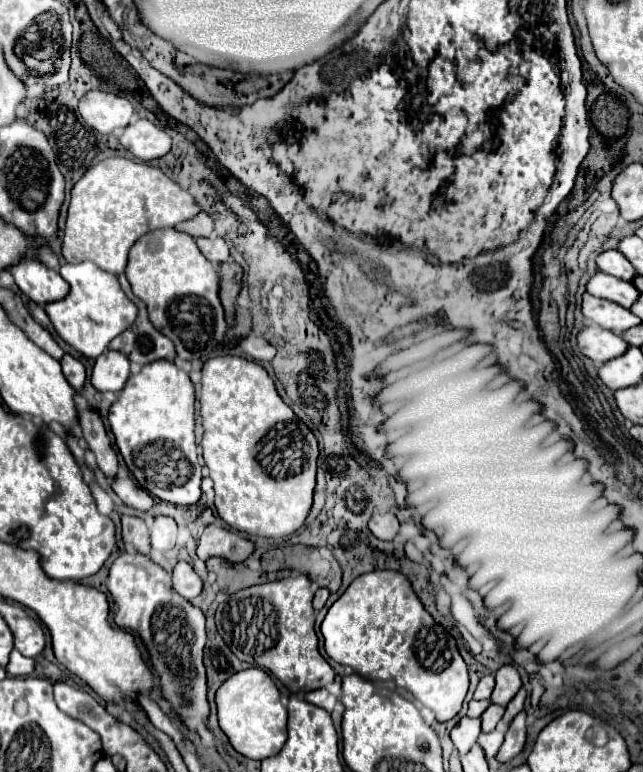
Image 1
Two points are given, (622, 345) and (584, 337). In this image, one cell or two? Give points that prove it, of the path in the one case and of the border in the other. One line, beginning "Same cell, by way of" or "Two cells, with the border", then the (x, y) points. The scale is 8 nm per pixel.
Same cell, by way of (603, 337)

